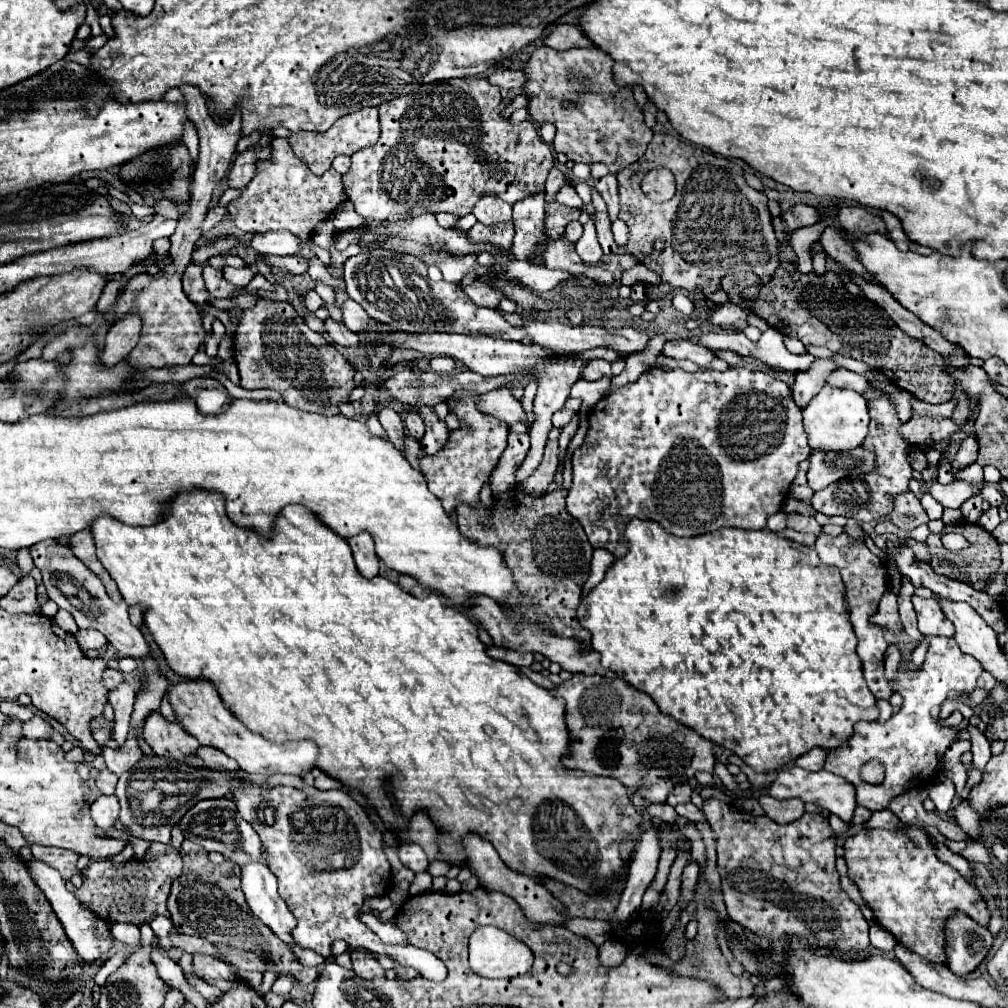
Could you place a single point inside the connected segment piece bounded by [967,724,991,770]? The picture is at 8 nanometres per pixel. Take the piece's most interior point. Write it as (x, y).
(979, 746)

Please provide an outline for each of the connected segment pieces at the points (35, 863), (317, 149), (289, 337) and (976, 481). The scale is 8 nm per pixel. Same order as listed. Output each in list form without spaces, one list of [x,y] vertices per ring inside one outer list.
[[[33,858],[31,862],[27,862],[25,866],[31,870],[31,878],[35,880],[35,884],[37,884],[37,886],[43,890],[43,894],[47,896],[47,900],[49,900],[53,912],[57,914],[59,922],[63,924],[65,934],[67,934],[67,938],[71,940],[71,944],[73,944],[73,948],[77,950],[77,954],[81,956],[81,960],[83,960],[85,964],[99,964],[99,962],[109,954],[109,950],[113,948],[113,940],[115,940],[115,938],[113,938],[113,934],[111,934],[109,924],[107,924],[105,920],[97,918],[93,912],[89,912],[89,910],[85,910],[85,908],[81,906],[81,902],[75,898],[75,894],[65,888],[65,880],[61,878],[61,874],[59,874],[55,868],[51,868],[51,866],[47,866],[45,862],[39,862],[39,860],[35,860],[35,858]]]
[[[361,108],[353,114],[347,114],[347,116],[341,116],[327,132],[291,132],[283,126],[275,128],[273,130],[273,136],[279,136],[279,138],[285,138],[295,156],[299,160],[303,160],[303,164],[309,166],[309,170],[319,176],[319,174],[325,174],[329,168],[331,168],[331,162],[335,156],[339,154],[355,154],[363,148],[369,148],[373,146],[377,140],[379,140],[379,132],[381,132],[381,126],[379,126],[379,112],[377,108]]]
[[[259,300],[253,308],[243,312],[243,320],[237,328],[235,338],[235,362],[241,374],[241,386],[247,390],[255,388],[271,388],[277,390],[289,406],[295,406],[303,412],[315,414],[341,414],[339,404],[349,402],[349,394],[355,388],[355,368],[341,356],[335,346],[329,346],[321,334],[315,334],[305,320],[293,310],[287,302]]]
[[[973,462],[971,466],[965,466],[963,470],[957,470],[955,480],[965,480],[969,484],[975,486],[975,494],[981,494],[981,480],[983,480],[983,468],[977,463]]]

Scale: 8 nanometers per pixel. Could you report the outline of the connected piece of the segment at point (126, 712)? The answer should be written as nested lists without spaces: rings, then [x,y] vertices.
[[[123,682],[121,686],[117,686],[115,690],[109,690],[109,702],[115,710],[115,728],[113,728],[113,740],[121,746],[127,738],[129,732],[129,716],[133,710],[133,702],[135,702],[135,690]]]

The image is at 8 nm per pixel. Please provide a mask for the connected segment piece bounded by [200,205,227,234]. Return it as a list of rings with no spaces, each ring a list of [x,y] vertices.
[[[215,205],[214,207],[210,207],[208,209],[206,219],[204,220],[200,228],[201,234],[213,228],[216,223],[218,223],[223,219],[226,213],[227,213],[227,206],[221,207],[221,206]]]

